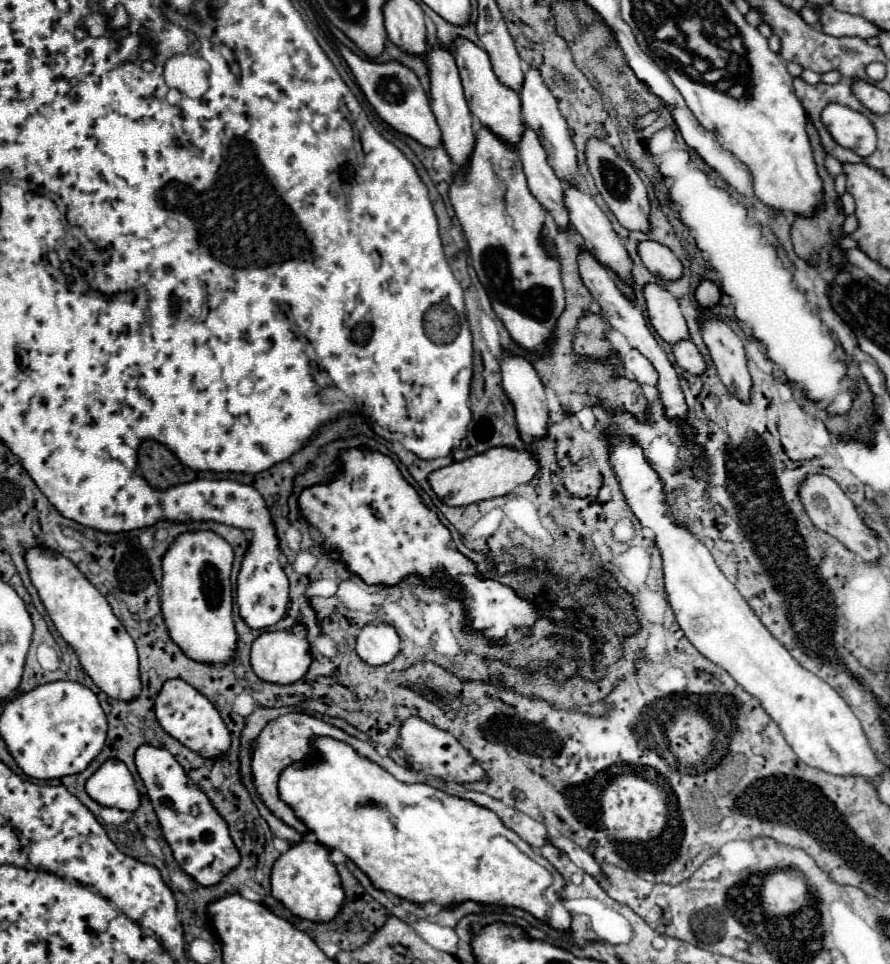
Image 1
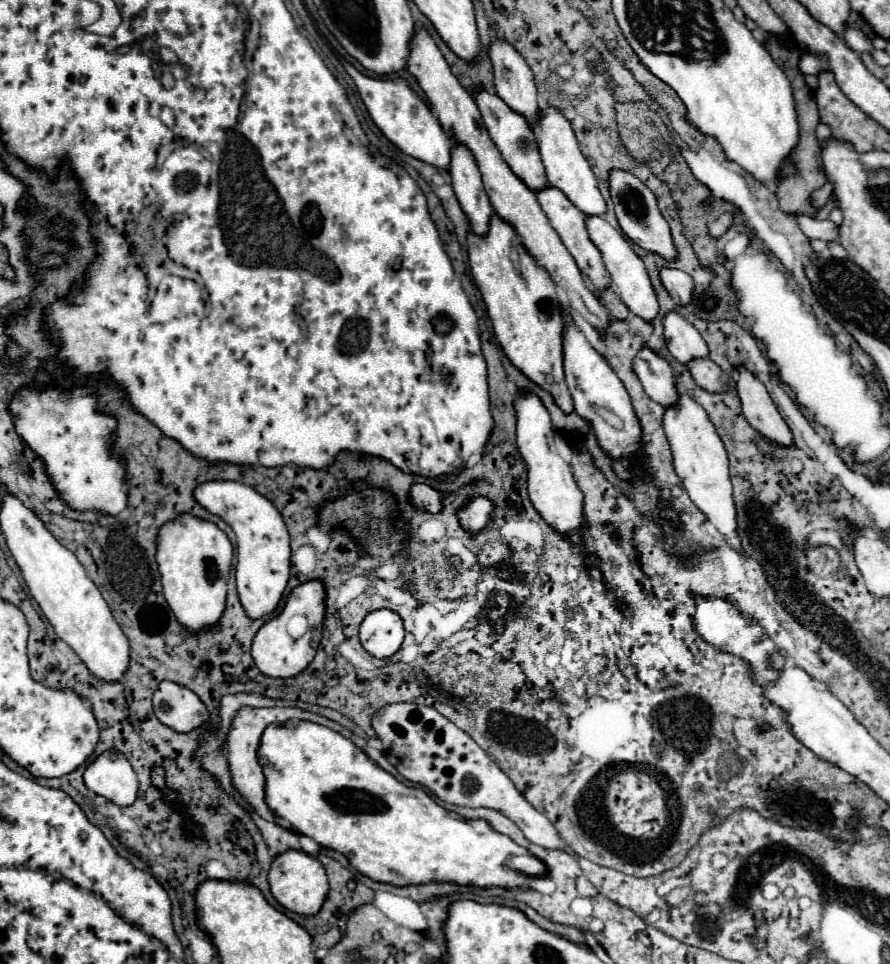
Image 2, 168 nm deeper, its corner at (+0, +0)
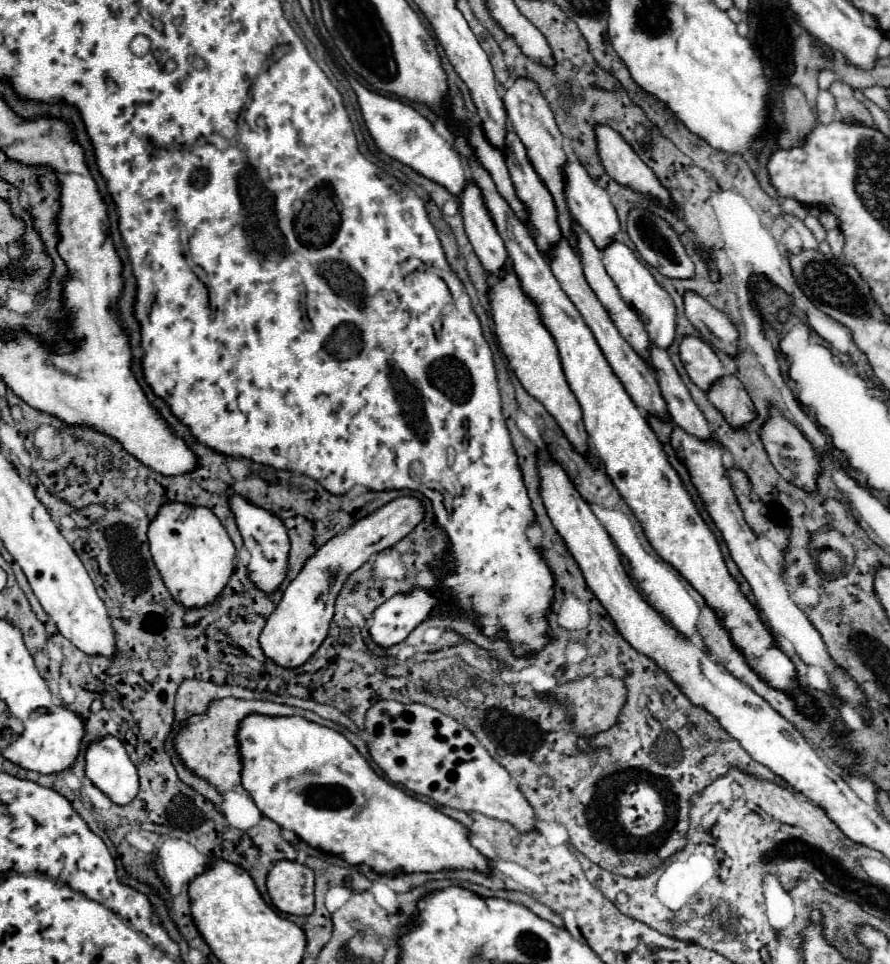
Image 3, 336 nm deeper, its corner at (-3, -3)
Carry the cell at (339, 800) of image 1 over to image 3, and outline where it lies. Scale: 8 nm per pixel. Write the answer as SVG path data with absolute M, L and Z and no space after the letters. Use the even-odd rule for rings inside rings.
M250 713L240 721L236 739L242 761L242 787L250 793L264 817L272 819L282 829L296 833L300 841L334 853L350 865L364 863L378 875L394 875L396 869L406 873L434 873L442 869L488 871L488 859L470 845L464 825L380 777L354 745L334 729L306 721L300 715L270 717Z

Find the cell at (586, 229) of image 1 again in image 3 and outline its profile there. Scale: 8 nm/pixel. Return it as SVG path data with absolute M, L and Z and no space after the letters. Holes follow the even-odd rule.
M614 241L610 243L604 251L602 251L602 263L604 263L604 269L606 273L610 275L610 279L614 281L614 285L618 287L618 293L620 297L636 311L640 313L638 317L642 319L648 335L650 335L650 341L660 347L660 349L668 349L676 337L676 305L672 301L672 297L656 283L656 279L652 277L650 269L640 261L636 259L636 255L620 241Z

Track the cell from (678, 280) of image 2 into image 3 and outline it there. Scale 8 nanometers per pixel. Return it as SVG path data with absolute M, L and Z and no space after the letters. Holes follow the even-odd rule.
M684 293L686 317L698 329L698 333L714 345L718 351L736 357L738 355L738 331L734 323L718 309L714 309L708 301L704 301L696 293Z

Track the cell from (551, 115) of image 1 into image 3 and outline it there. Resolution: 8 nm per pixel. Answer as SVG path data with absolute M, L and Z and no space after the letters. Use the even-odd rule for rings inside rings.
M578 161L566 163L564 183L566 183L566 203L568 203L570 213L574 215L578 225L582 225L586 233L590 233L590 239L594 241L594 245L598 245L600 251L606 249L606 245L610 245L610 241L614 241L620 231L620 221L618 221L614 205L610 203L610 195L590 179L586 169L578 165Z

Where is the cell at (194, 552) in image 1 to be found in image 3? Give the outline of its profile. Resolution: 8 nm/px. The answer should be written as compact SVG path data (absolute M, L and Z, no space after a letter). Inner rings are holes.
M178 501L162 505L148 525L148 543L166 589L188 609L212 603L234 573L234 543L230 541L220 519L208 507L182 505Z

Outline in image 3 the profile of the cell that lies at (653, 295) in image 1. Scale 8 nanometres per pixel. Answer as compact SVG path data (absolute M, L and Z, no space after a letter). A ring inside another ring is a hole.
M686 337L680 343L680 359L690 379L708 393L710 387L724 377L724 365L716 357L714 349L700 337Z

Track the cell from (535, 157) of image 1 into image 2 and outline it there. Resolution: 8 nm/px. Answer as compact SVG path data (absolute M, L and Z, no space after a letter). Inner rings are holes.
M545 186L543 190L535 190L535 196L537 196L537 200L539 200L543 212L547 214L551 226L555 228L555 232L561 236L563 244L567 246L567 250L569 250L571 256L575 258L579 270L581 270L581 272L585 274L585 278L589 278L589 282L597 288L599 300L601 300L601 304L609 310L611 318L627 318L627 316L629 316L629 310L627 310L627 306L619 300L619 296L611 290L611 278L609 278L607 272L605 272L601 254L599 254L597 246L595 246L595 244L589 240L589 236L587 236L587 230L585 230L585 214L583 214L575 204L571 204L571 200L569 200L559 188L555 188L555 186Z

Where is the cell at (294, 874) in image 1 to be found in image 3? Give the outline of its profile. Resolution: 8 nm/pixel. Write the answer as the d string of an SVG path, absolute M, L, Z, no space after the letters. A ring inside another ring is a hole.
M278 861L266 881L272 905L290 915L314 911L314 873L296 861Z

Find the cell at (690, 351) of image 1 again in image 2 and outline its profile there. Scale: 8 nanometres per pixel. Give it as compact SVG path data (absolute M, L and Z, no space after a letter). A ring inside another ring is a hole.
M695 358L695 362L687 362L687 370L691 372L695 384L707 392L723 392L727 390L727 380L721 368L711 358Z

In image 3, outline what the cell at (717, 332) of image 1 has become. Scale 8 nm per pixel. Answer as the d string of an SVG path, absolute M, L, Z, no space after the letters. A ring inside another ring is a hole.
M776 409L770 411L770 417L768 421L764 423L762 427L762 433L760 433L762 441L764 441L764 449L772 461L772 465L776 467L776 471L792 485L796 485L798 489L804 489L806 493L814 493L818 487L816 487L816 479L822 471L822 459L820 455L816 453L816 449L812 447L812 443Z

